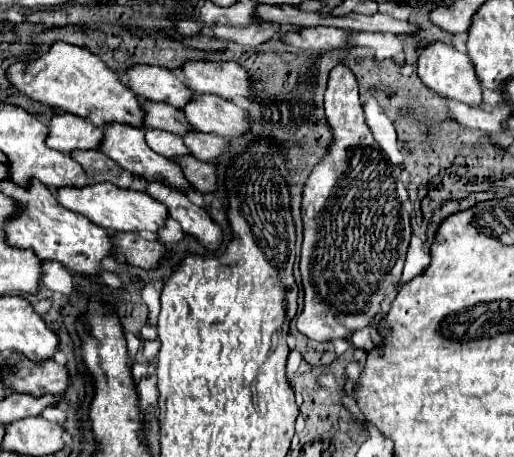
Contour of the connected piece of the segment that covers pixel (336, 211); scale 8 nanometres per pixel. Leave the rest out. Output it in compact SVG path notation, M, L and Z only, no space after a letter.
M338 63L330 71L328 89L324 93L326 119L334 131L334 143L330 153L320 165L314 167L312 175L304 183L302 197L302 223L304 223L304 243L300 257L300 273L304 287L304 311L296 321L300 333L310 339L344 339L348 333L370 325L378 315L386 291L392 283L400 279L406 251L410 245L410 199L404 183L400 181L402 169L384 159L382 149L376 149L376 141L364 121L362 103L358 97L356 75Z

